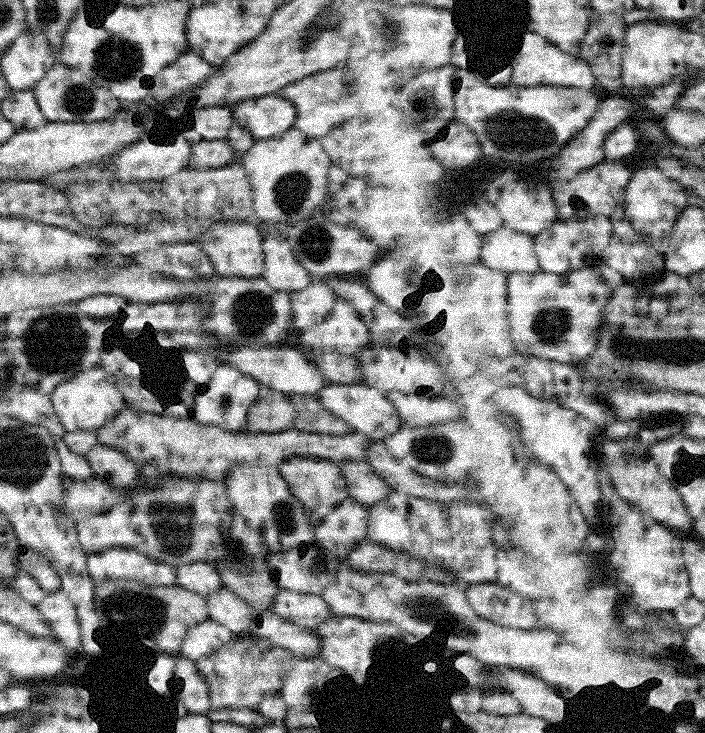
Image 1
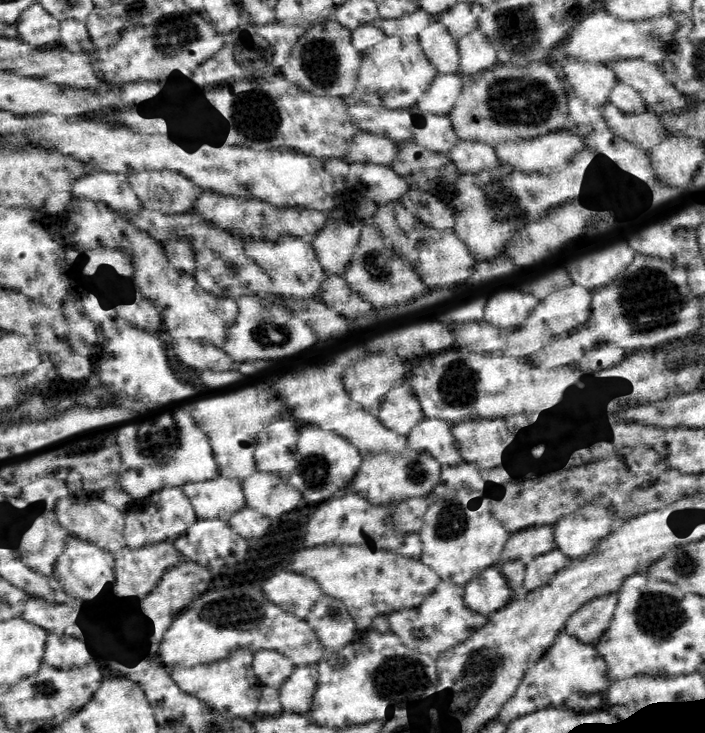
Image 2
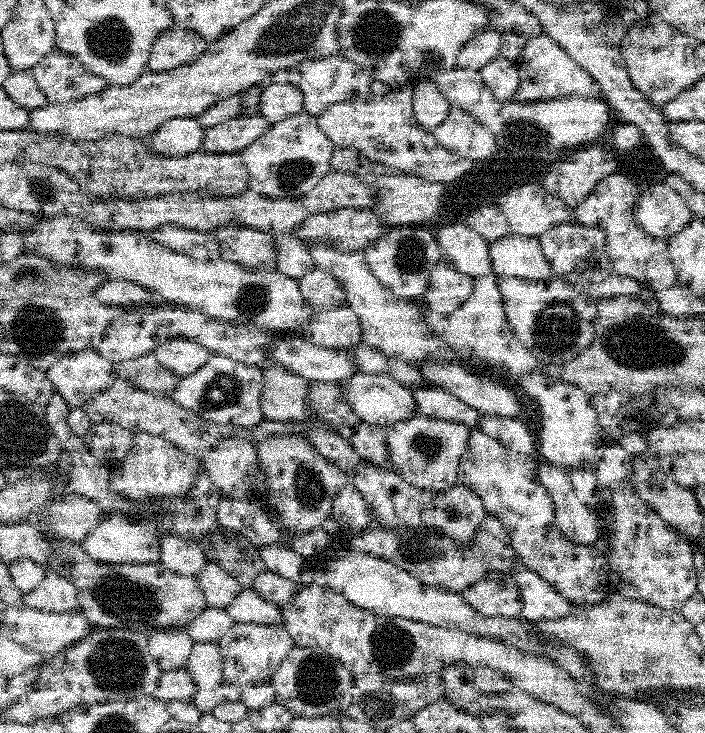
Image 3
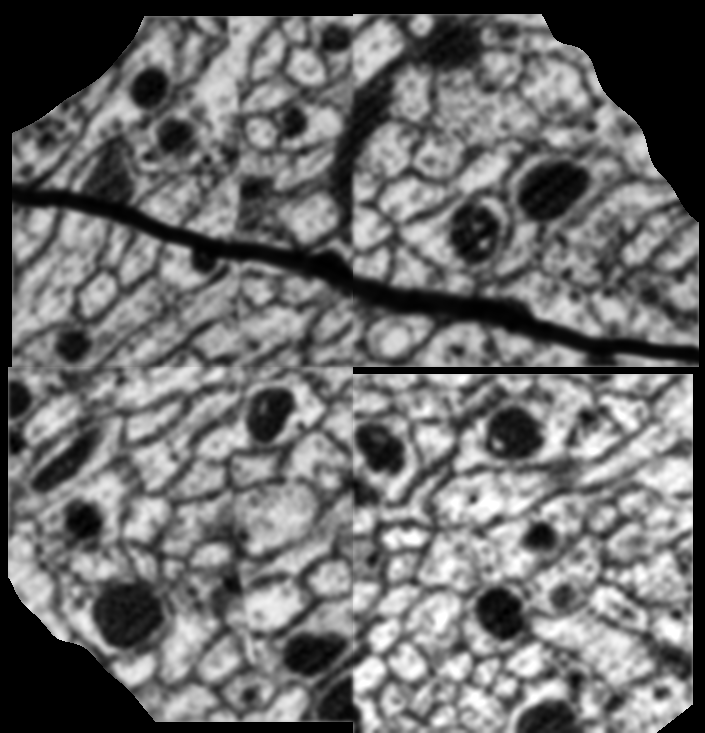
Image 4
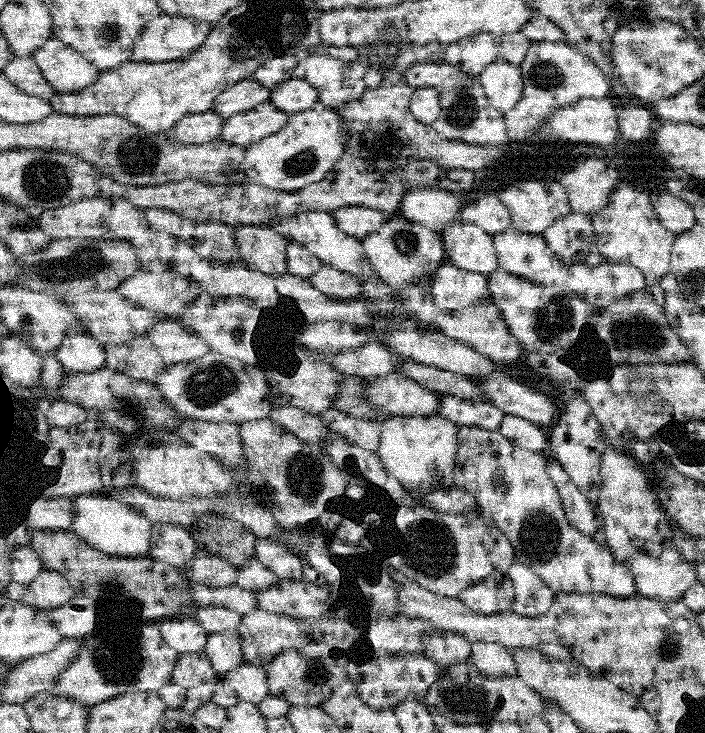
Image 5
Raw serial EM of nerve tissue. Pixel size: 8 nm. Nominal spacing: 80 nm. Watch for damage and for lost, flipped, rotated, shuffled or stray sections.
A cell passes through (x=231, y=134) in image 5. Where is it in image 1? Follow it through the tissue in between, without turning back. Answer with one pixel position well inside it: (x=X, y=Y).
(x=215, y=154)

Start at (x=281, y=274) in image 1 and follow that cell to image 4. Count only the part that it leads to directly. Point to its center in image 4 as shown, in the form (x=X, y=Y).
(x=263, y=290)

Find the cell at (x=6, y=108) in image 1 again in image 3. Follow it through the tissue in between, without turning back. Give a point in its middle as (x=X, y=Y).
(x=20, y=85)

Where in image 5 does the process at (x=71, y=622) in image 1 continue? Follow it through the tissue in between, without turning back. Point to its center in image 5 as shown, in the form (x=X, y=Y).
(x=50, y=590)

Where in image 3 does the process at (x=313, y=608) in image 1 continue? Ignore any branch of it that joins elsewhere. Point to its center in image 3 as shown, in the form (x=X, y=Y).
(x=272, y=586)

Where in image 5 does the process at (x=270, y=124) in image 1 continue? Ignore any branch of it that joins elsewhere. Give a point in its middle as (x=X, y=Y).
(x=294, y=96)

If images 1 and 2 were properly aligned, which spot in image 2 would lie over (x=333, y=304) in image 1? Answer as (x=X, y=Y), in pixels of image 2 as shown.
(x=384, y=413)

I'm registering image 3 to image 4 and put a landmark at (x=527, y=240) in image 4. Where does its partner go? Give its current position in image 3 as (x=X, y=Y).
(x=591, y=363)

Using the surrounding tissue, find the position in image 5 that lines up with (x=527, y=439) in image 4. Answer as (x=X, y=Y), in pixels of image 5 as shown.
(x=435, y=561)

